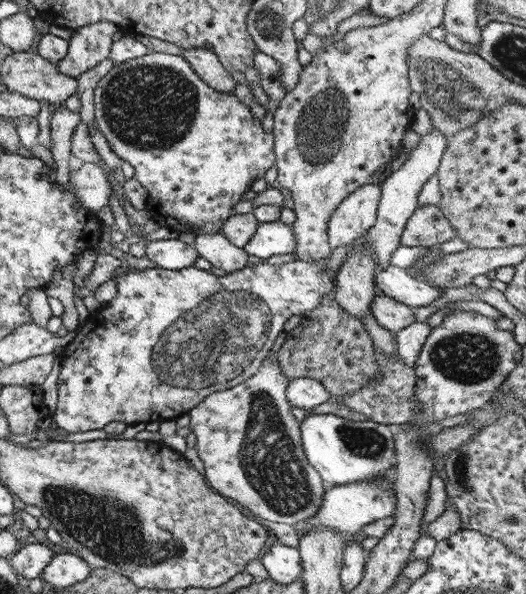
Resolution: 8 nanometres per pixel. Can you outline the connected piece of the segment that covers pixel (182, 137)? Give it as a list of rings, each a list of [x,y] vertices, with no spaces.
[[[150,51],[140,58],[114,64],[113,68],[100,79],[93,96],[96,126],[109,142],[114,154],[134,168],[136,180],[148,191],[145,209],[151,216],[151,221],[158,223],[161,227],[181,232],[193,231],[196,234],[220,232],[226,220],[234,215],[234,206],[242,200],[242,194],[250,190],[250,186],[258,178],[264,177],[264,174],[276,165],[273,132],[265,132],[262,122],[252,116],[249,106],[240,102],[233,93],[218,91],[207,86],[194,72],[190,63],[180,55]]]

